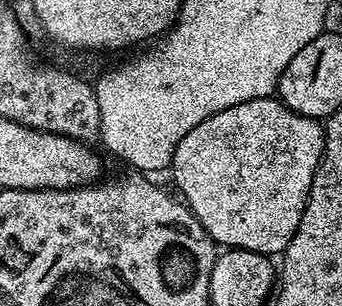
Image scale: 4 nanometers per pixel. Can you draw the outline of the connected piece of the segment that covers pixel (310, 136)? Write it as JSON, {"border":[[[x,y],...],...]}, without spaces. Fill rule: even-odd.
{"border":[[[269,97],[267,99],[255,99],[246,101],[242,105],[230,105],[230,109],[222,109],[222,113],[214,113],[214,117],[206,117],[202,125],[194,125],[182,141],[174,149],[174,157],[170,174],[176,182],[179,198],[185,207],[189,207],[194,213],[194,217],[206,229],[206,233],[212,238],[212,242],[224,249],[235,249],[238,251],[249,251],[269,257],[276,257],[283,253],[290,245],[294,233],[298,229],[298,221],[302,221],[302,213],[306,209],[308,194],[312,188],[312,182],[316,176],[316,170],[320,168],[320,158],[324,156],[324,128],[321,120],[311,119],[305,115],[294,113],[285,103],[281,103],[279,98]]]}

